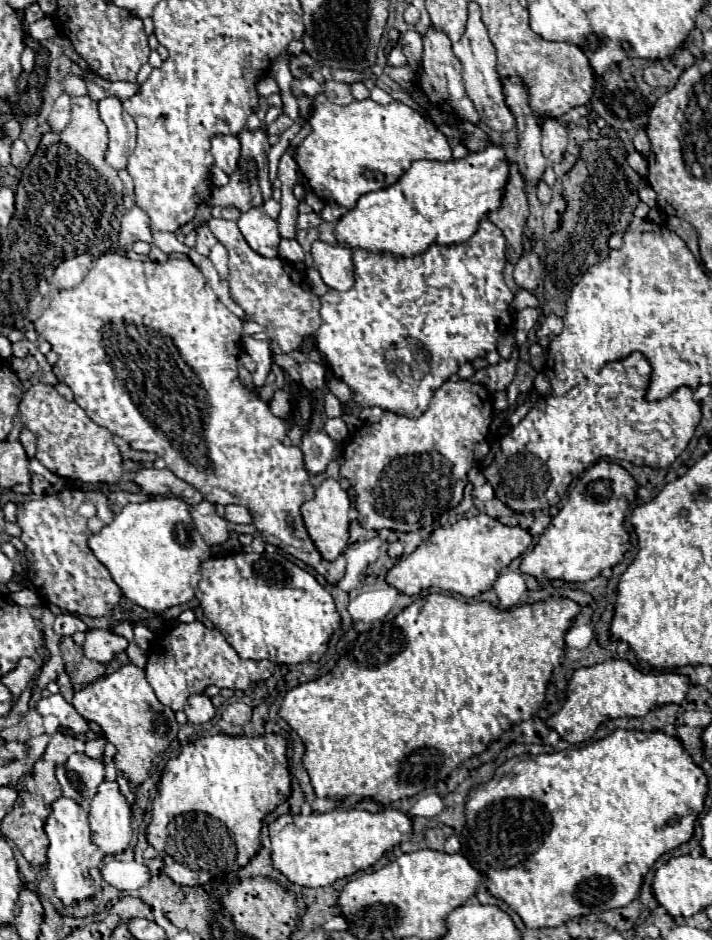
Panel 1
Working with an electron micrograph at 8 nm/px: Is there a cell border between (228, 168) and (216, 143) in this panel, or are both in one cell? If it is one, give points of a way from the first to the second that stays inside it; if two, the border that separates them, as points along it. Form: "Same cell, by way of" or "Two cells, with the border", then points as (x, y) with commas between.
Same cell, by way of (226, 168)

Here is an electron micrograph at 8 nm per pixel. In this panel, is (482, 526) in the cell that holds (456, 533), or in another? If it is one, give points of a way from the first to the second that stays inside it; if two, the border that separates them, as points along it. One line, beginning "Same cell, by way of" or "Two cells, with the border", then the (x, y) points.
Same cell, by way of (469, 530)

